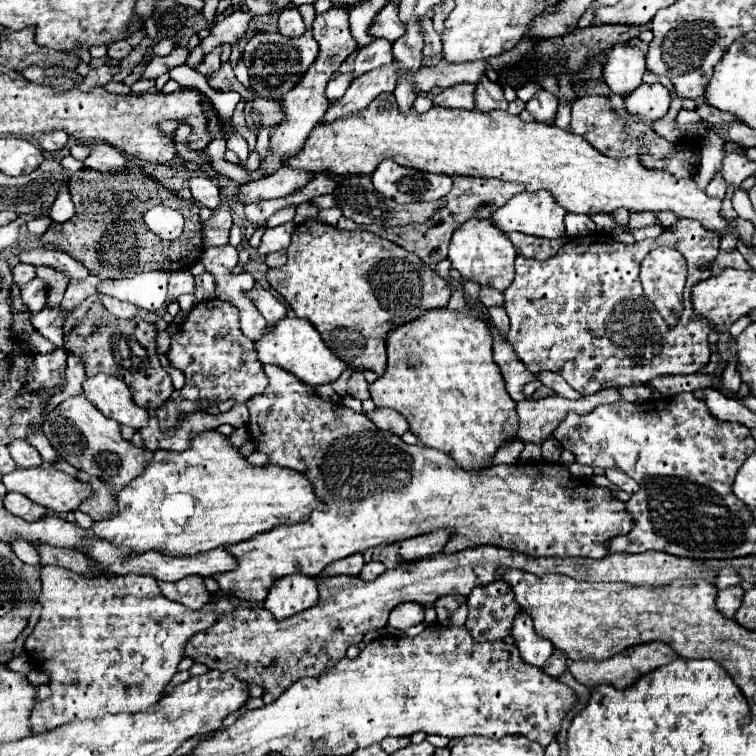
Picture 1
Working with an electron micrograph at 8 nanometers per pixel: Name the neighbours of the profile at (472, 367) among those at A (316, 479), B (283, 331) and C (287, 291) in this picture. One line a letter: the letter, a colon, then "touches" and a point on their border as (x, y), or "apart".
A: touches (453, 459)
B: apart
C: touches (402, 325)

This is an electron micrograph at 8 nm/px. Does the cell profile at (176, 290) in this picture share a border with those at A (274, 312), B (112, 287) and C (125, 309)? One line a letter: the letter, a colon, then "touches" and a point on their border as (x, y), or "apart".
A: apart
B: touches (167, 285)
C: apart

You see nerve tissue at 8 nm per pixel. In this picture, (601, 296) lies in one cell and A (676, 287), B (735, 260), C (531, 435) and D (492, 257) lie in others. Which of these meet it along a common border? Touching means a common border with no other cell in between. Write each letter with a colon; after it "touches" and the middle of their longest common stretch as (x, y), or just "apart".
A: touches (683, 287)
B: touches (713, 261)
C: touches (600, 390)
D: touches (513, 275)

